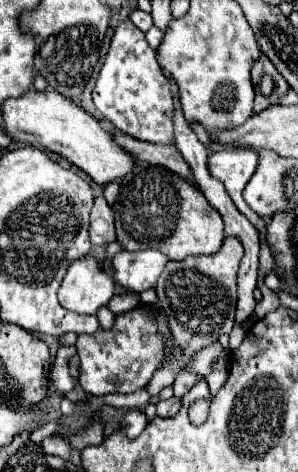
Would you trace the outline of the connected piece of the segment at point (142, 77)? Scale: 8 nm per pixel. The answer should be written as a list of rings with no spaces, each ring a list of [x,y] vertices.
[[[129,19],[115,29],[107,59],[93,89],[93,103],[117,131],[123,131],[129,137],[157,145],[173,143],[173,97],[169,79],[163,75],[145,33]]]

